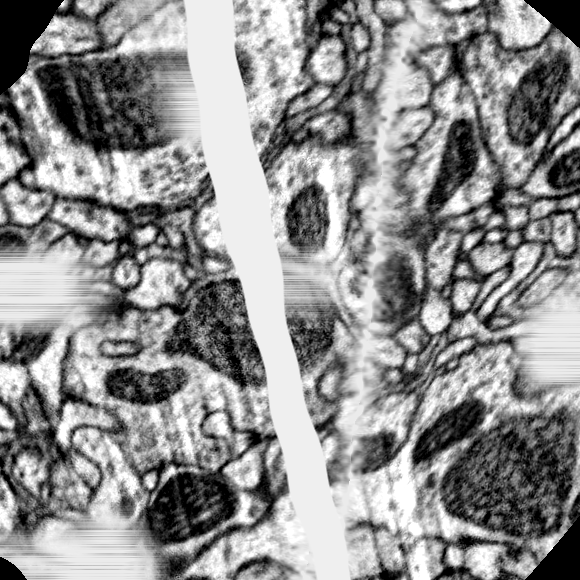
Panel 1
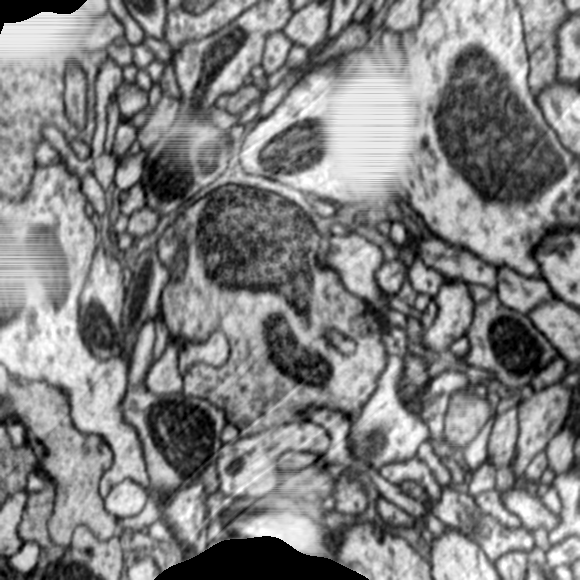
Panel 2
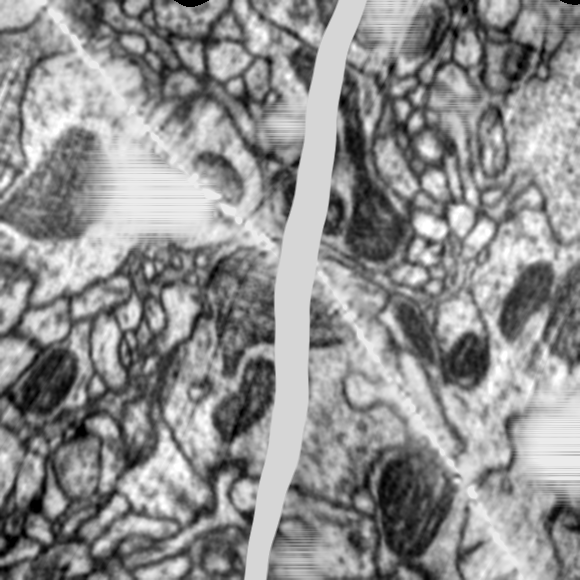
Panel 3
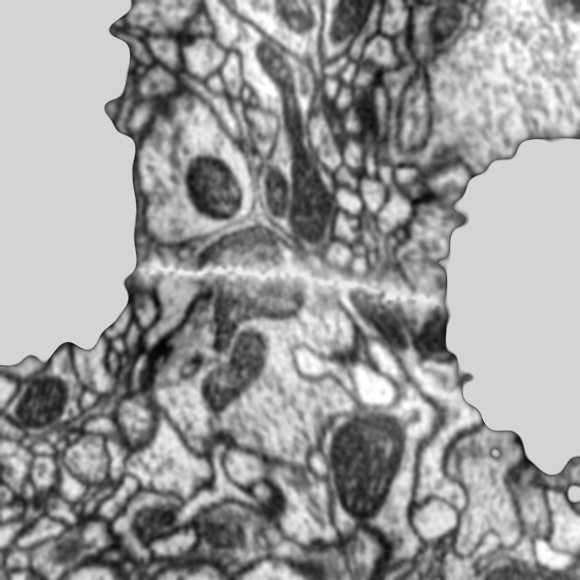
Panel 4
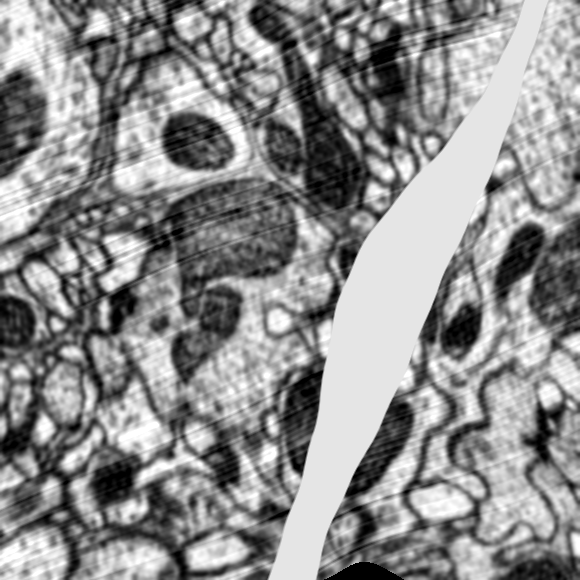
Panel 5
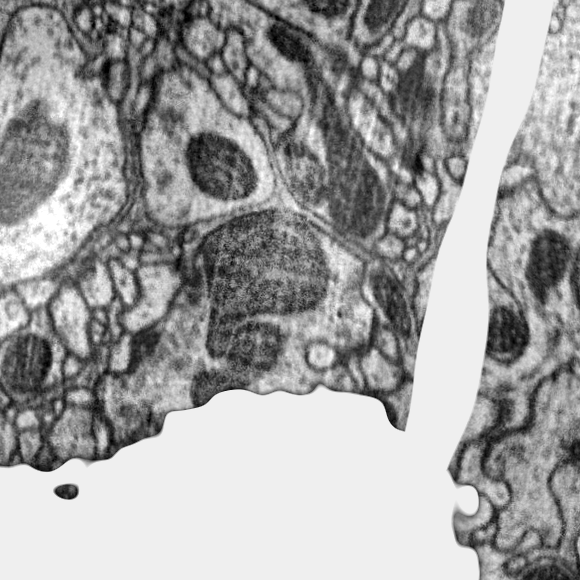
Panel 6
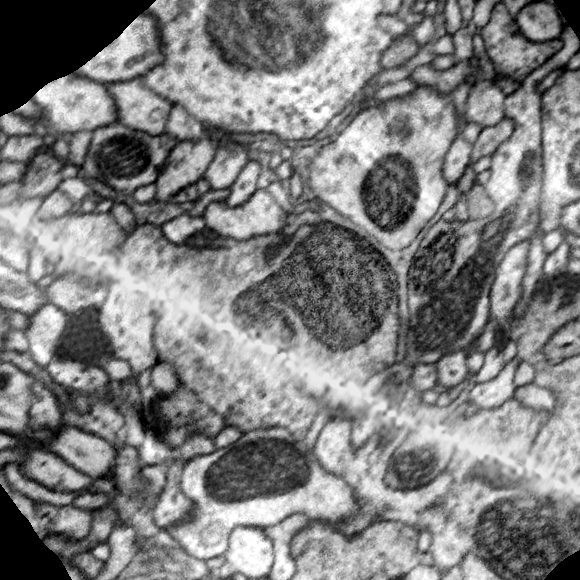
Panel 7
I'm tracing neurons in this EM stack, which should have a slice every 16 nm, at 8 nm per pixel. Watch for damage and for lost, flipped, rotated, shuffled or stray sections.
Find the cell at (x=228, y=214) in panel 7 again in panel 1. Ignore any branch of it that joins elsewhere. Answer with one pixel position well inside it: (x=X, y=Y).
(x=162, y=283)

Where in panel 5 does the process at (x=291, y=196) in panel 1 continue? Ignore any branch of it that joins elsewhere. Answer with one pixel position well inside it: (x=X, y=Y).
(x=176, y=137)

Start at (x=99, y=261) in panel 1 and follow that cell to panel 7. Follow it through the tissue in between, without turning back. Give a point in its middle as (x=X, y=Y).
(x=231, y=158)

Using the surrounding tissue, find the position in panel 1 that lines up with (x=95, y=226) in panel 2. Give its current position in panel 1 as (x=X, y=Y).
(x=436, y=375)

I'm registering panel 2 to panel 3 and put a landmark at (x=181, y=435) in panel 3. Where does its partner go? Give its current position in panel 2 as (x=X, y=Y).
(x=369, y=384)

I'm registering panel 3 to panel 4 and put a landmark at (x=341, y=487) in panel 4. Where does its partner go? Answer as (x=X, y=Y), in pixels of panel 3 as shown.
(x=388, y=526)

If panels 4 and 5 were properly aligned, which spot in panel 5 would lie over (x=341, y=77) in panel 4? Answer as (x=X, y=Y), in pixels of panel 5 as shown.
(x=355, y=29)

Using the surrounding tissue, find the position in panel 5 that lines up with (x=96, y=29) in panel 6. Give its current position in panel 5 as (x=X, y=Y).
(x=80, y=3)

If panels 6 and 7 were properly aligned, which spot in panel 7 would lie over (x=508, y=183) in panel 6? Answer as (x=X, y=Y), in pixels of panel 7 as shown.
(x=528, y=397)

